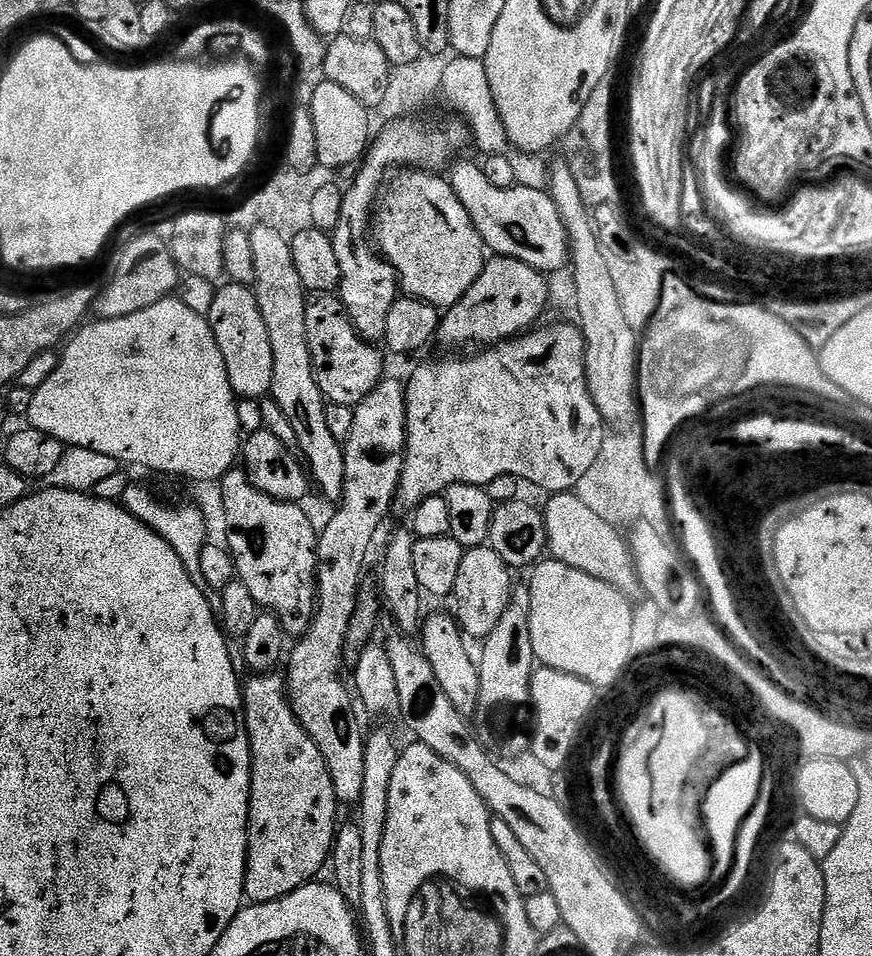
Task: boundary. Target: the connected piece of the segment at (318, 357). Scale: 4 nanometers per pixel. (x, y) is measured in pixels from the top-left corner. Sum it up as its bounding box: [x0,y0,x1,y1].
[306,294,385,404]

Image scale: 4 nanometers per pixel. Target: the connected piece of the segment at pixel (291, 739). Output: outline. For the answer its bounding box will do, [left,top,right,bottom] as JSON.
[242,672,338,904]

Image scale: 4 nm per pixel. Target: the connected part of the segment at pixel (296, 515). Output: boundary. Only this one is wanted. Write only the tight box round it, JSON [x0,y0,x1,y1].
[218,466,318,638]

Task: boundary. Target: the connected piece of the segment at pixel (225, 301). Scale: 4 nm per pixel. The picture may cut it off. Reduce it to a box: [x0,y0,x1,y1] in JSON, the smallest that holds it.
[206,283,274,401]

